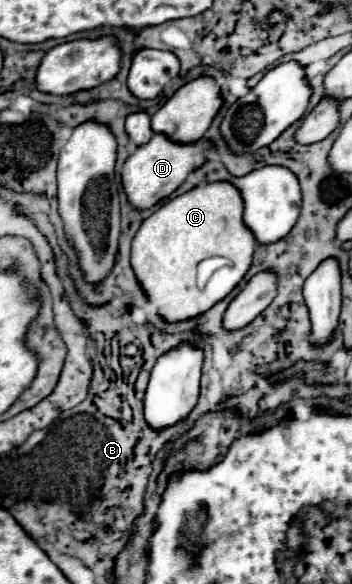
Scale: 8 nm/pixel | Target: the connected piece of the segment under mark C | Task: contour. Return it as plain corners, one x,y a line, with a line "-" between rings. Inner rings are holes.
216,181
166,201
140,225
132,239
131,266
142,291
164,321
178,323
206,313
248,273
256,239
244,225
242,211
244,203
238,189
228,181
-
214,255
228,257
234,269
224,271
224,281
208,281
204,291
200,291
196,285
196,267
202,259

